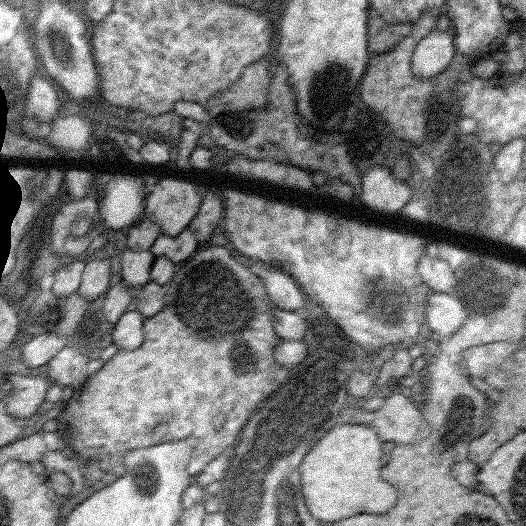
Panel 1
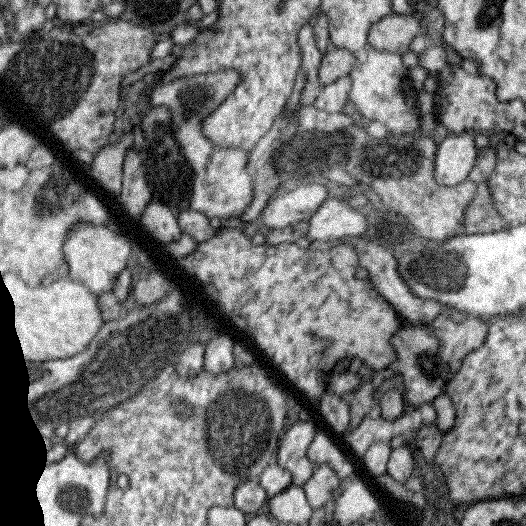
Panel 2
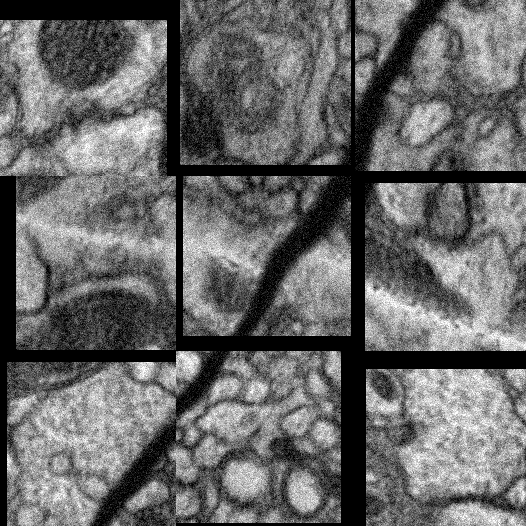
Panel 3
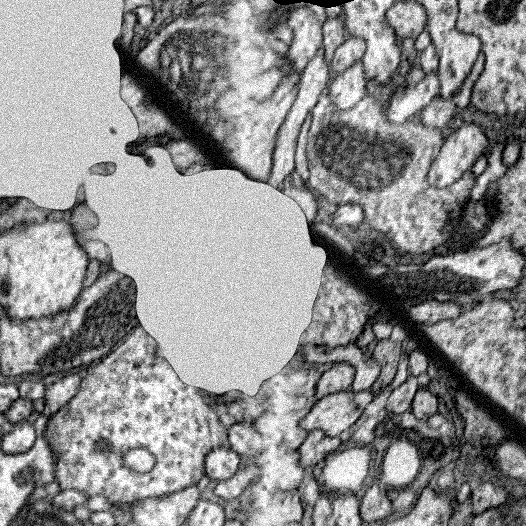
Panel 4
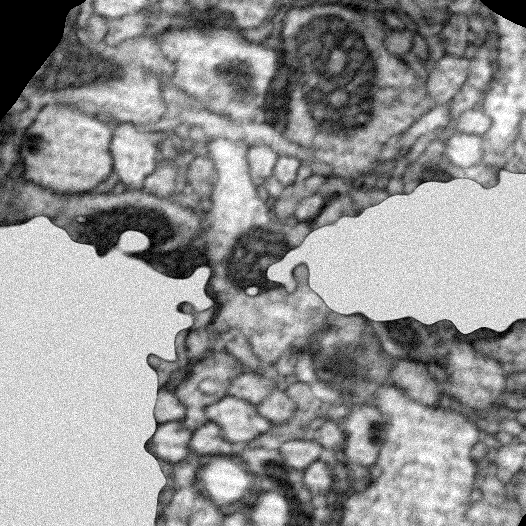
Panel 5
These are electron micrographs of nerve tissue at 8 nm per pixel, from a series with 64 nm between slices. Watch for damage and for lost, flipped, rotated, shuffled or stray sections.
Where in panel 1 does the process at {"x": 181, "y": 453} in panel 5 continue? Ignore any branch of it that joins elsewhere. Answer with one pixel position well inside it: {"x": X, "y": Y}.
{"x": 136, "y": 267}

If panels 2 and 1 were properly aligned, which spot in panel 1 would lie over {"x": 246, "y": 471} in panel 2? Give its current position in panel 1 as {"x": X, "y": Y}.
{"x": 175, "y": 293}

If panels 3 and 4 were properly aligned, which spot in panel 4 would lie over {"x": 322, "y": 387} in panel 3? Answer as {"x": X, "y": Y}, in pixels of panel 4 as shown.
{"x": 419, "y": 362}

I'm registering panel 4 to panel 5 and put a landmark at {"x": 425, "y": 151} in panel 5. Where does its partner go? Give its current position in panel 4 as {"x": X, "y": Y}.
{"x": 314, "y": 118}

